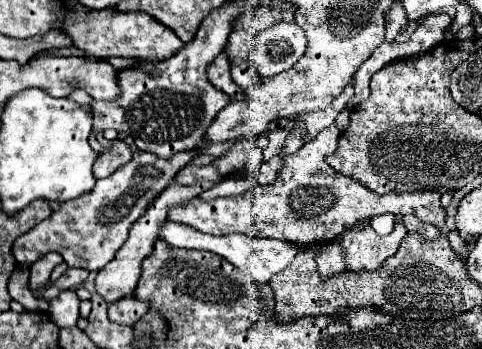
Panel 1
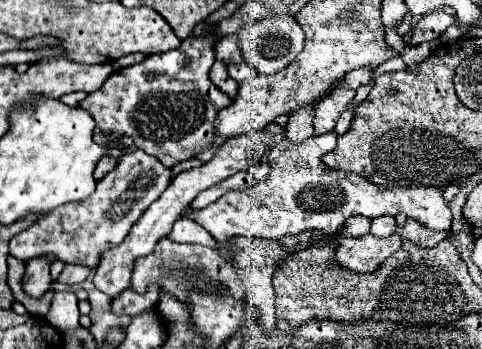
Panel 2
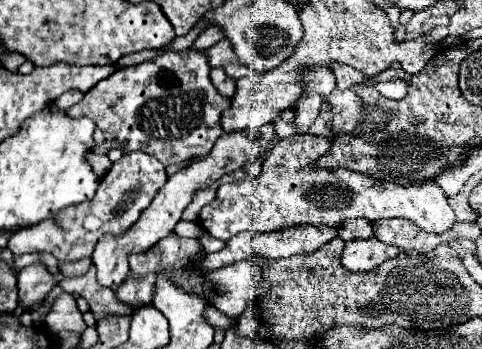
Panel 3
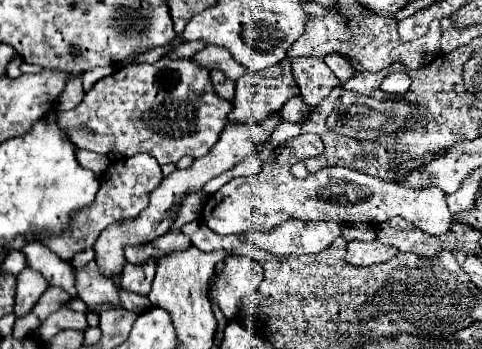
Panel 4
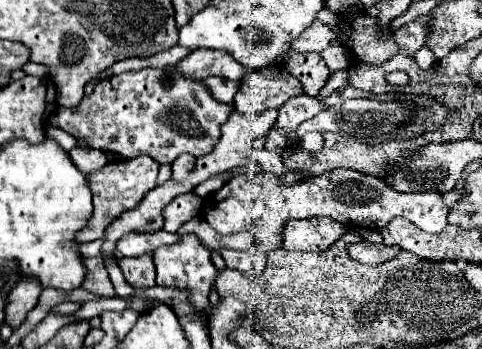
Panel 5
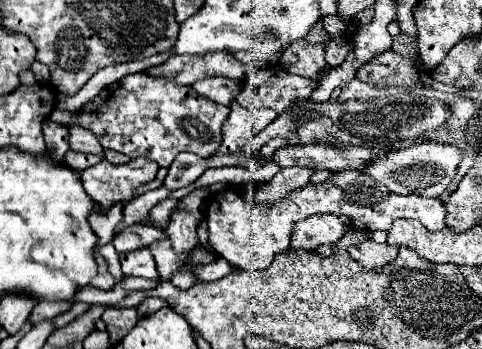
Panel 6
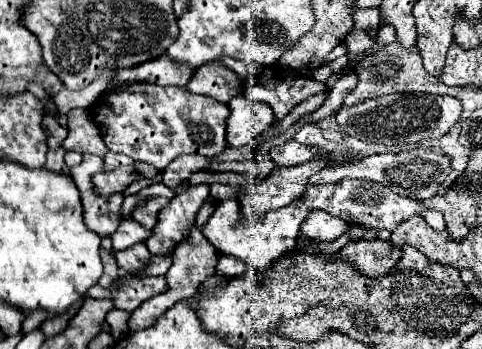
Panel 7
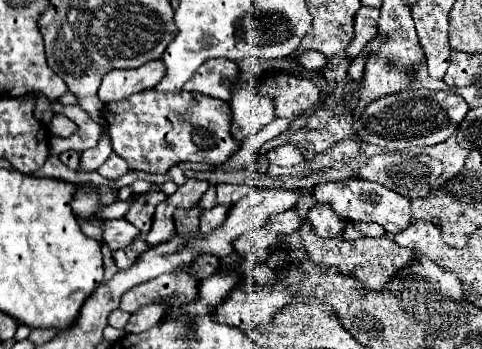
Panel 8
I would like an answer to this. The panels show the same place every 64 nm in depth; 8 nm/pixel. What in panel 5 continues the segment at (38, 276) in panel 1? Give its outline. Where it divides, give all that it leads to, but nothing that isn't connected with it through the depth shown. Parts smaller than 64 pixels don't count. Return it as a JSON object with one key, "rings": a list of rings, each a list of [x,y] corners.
{"rings":[[[18,280],[14,288],[8,294],[8,306],[6,306],[6,322],[12,328],[18,328],[20,322],[24,322],[26,314],[38,304],[42,288],[36,284],[36,280]]]}

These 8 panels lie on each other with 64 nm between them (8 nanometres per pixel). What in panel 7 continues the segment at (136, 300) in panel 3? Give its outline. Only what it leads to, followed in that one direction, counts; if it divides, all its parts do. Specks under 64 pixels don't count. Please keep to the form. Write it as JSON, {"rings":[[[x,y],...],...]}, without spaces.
{"rings":[[[136,244],[122,252],[114,252],[114,256],[116,256],[118,266],[124,272],[132,272],[132,274],[140,272],[140,268],[144,268],[144,264],[148,264],[148,260],[150,260],[150,252],[148,252],[146,244]]]}

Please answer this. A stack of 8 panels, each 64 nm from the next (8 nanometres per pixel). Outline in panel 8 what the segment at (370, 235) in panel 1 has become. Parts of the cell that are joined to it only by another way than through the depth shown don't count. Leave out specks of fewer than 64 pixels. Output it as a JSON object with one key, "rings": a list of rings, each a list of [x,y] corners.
{"rings":[[[300,190],[300,200],[296,204],[296,210],[302,216],[302,224],[300,224],[300,228],[292,236],[288,236],[288,244],[282,246],[284,250],[300,250],[300,248],[304,248],[310,262],[320,264],[322,268],[336,266],[340,272],[356,276],[370,290],[380,290],[394,276],[394,272],[398,272],[400,268],[404,268],[412,260],[412,250],[400,248],[394,240],[388,240],[384,236],[382,238],[358,238],[354,242],[346,242],[346,240],[340,240],[340,238],[324,240],[324,238],[316,236],[314,230],[310,228],[308,220],[306,220],[306,214],[308,214],[308,210],[314,204],[316,204],[314,196],[310,192]]]}

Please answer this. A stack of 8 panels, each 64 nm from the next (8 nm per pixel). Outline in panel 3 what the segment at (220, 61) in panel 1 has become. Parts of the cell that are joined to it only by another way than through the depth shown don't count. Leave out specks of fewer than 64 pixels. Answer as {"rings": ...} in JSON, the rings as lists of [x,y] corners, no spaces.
{"rings":[[[212,68],[212,70],[210,70],[210,80],[212,80],[212,84],[218,88],[218,92],[220,92],[222,96],[228,96],[228,98],[234,96],[234,92],[236,92],[236,82],[234,82],[230,76],[226,76],[226,72],[224,72],[222,68]]]}

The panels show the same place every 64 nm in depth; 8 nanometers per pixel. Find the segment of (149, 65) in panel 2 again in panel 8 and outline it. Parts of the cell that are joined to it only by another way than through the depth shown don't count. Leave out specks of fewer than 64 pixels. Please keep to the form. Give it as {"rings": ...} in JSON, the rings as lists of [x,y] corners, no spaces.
{"rings":[[[148,88],[120,102],[104,104],[102,116],[108,126],[112,150],[122,156],[130,168],[150,174],[164,174],[180,162],[208,162],[220,166],[240,150],[240,144],[230,134],[232,114],[228,102],[196,92],[156,92]]]}

